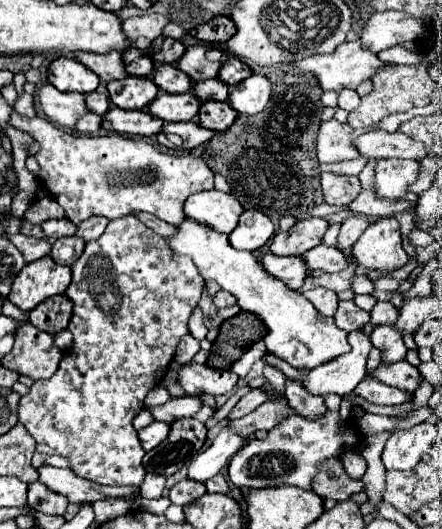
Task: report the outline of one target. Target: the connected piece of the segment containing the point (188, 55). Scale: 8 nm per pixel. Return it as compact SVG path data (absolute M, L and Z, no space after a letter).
M191 45L187 47L185 55L177 61L177 67L187 73L191 77L191 81L205 81L205 79L213 79L219 75L219 69L221 65L227 61L227 53L223 53L221 61L207 61L205 59L205 51L207 47L203 45Z

